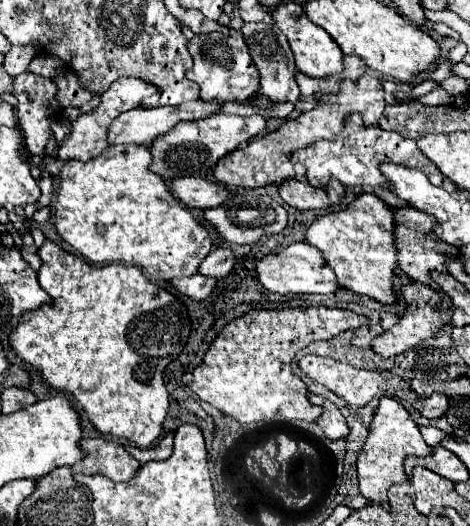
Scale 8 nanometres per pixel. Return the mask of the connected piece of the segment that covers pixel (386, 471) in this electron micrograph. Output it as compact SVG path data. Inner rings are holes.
M383 396L379 400L379 408L375 412L375 418L371 422L371 434L367 436L365 448L357 460L357 470L359 470L359 488L361 494L375 502L381 504L385 510L389 510L389 498L387 492L393 484L409 482L403 462L407 456L431 456L433 448L423 440L419 424L411 418L411 414L395 400L389 396Z

